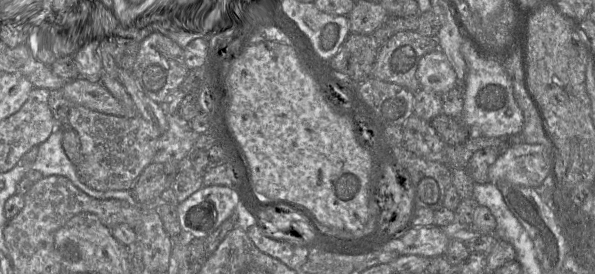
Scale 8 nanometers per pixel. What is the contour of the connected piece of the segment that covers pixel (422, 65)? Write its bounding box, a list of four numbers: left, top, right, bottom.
[417,48,458,94]

